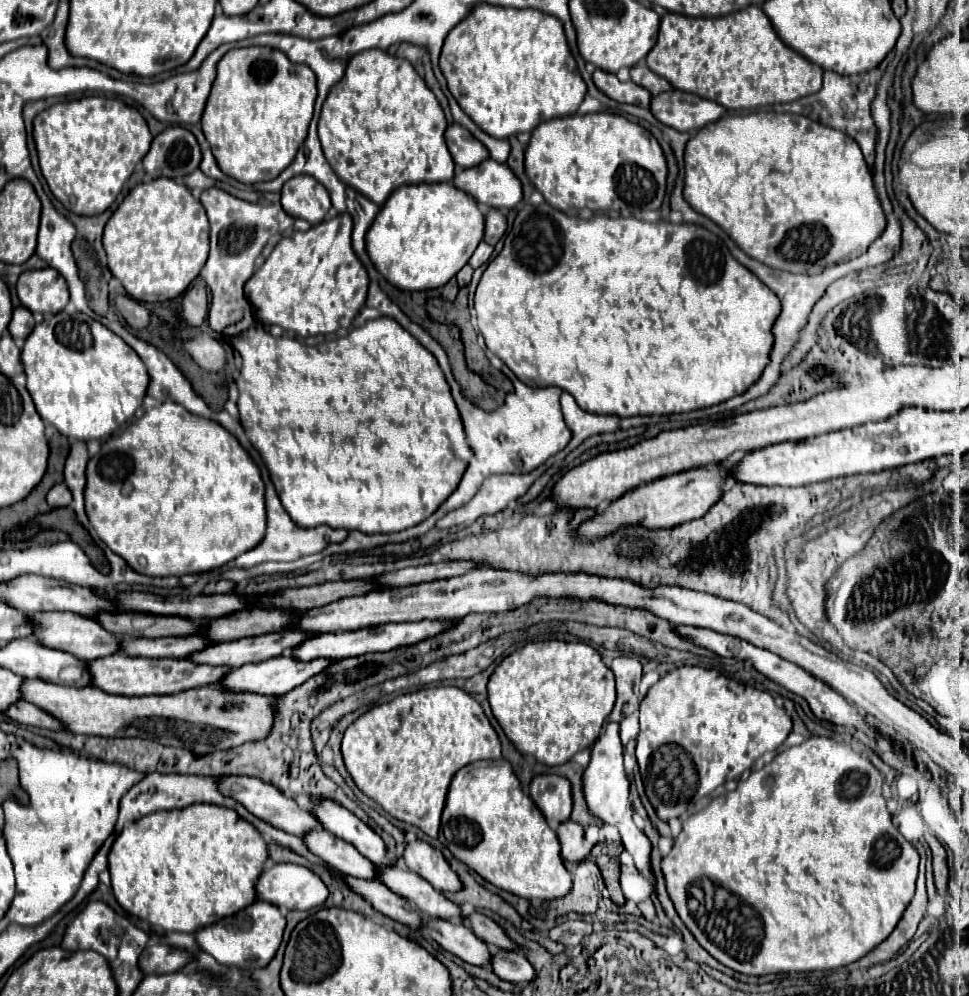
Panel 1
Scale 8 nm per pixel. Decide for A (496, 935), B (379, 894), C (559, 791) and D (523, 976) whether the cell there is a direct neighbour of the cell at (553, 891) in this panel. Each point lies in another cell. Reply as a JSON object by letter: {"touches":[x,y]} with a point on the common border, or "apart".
{"A":"apart","B":"apart","C":{"touches":[540,810]},"D":"apart"}

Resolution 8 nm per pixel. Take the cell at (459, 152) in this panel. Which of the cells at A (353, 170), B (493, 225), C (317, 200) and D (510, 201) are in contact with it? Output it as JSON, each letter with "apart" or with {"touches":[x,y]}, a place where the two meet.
{"A":{"touches":[448,148]},"B":"apart","C":"apart","D":{"touches":[473,165]}}

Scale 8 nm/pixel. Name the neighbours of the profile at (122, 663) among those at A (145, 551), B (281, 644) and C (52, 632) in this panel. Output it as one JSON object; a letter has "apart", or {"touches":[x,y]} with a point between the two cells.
{"A":"apart","B":{"touches":[206,664]},"C":{"touches":[104,656]}}

